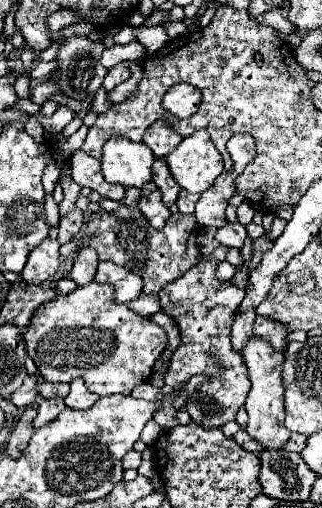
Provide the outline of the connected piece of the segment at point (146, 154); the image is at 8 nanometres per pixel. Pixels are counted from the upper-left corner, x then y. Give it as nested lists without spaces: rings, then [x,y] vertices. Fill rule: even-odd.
[[[113,136],[103,146],[101,172],[111,184],[141,188],[151,180],[155,156],[143,142],[131,142],[125,136]]]

